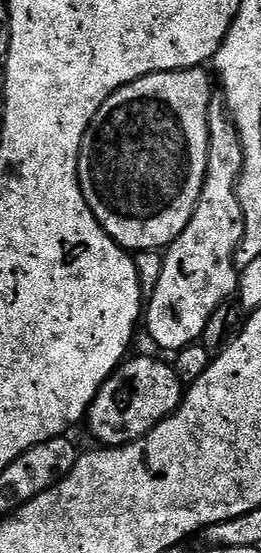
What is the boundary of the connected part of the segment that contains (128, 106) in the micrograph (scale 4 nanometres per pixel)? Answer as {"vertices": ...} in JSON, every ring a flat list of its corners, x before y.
{"vertices":[[200,67,178,72,152,72,150,76,123,86,103,102,83,138,77,163,83,198,105,233,130,253,168,248,179,234,183,234,187,222,191,222,207,170,207,114,215,95,215,88,209,85,205,71]]}

